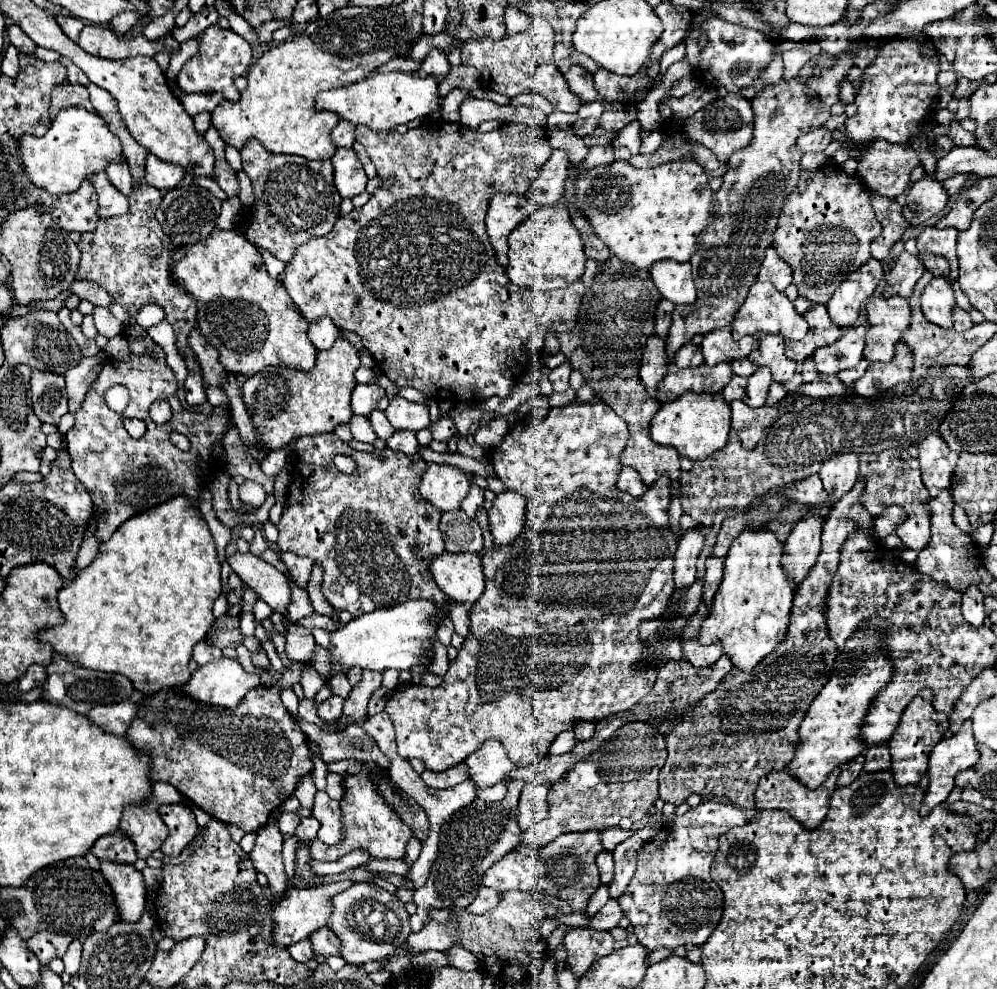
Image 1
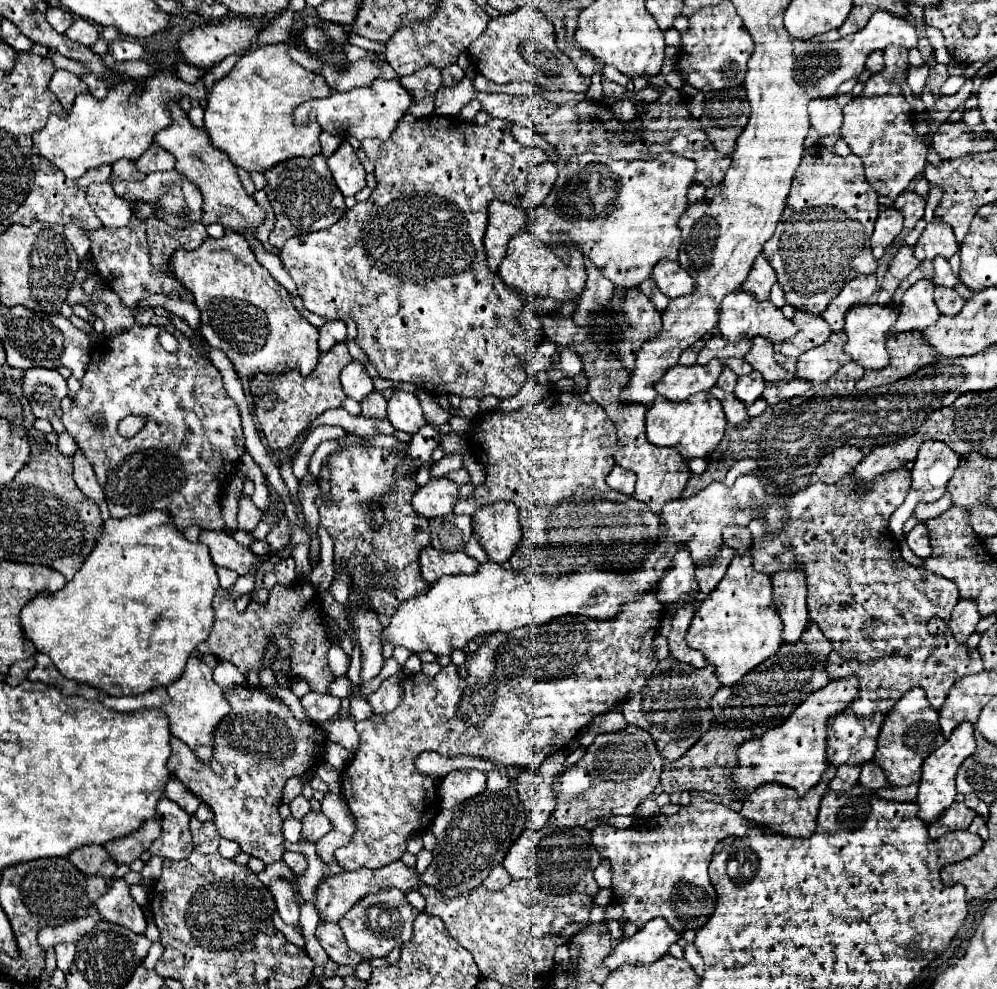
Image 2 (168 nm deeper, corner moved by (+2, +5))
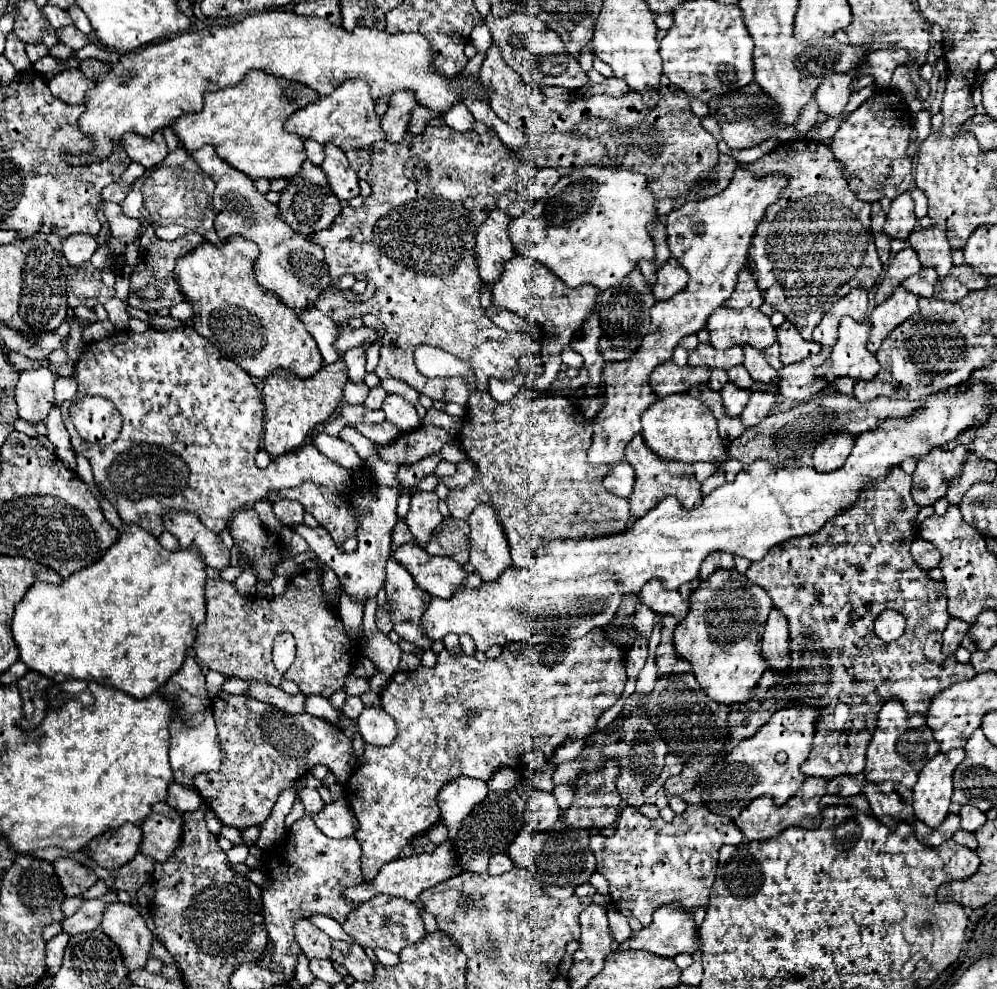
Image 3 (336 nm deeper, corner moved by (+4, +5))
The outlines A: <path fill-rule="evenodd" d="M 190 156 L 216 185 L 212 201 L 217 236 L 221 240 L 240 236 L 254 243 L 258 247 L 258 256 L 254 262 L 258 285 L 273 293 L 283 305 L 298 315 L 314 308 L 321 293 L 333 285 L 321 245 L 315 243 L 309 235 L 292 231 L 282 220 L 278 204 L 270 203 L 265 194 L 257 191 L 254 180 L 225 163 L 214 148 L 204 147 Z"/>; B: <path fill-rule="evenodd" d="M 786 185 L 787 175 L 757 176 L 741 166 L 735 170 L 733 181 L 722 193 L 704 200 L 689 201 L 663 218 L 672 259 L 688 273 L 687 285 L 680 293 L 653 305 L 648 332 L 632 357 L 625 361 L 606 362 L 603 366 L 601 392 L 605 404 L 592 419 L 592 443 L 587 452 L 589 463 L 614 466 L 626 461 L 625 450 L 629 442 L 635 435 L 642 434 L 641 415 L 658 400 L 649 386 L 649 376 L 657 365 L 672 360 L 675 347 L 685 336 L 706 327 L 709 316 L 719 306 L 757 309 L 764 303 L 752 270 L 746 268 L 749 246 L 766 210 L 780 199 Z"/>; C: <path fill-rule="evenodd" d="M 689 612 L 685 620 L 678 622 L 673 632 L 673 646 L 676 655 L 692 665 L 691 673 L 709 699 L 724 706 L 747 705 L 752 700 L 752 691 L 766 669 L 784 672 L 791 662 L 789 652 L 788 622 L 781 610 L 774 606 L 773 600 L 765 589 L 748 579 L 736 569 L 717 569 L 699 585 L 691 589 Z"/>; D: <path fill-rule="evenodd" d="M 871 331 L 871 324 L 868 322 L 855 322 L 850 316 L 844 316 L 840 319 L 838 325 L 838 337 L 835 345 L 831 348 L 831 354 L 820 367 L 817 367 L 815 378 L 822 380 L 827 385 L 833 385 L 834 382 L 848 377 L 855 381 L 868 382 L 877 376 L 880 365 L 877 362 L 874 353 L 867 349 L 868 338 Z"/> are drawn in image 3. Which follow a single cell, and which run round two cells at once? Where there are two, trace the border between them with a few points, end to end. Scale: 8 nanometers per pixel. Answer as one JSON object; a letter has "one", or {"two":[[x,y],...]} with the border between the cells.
{"A":"one","B":{"two":[[745,268],[737,275],[735,287],[724,305]]},"C":{"two":[[774,606],[768,612],[760,639],[760,652],[764,658],[766,668]]},"D":"one"}

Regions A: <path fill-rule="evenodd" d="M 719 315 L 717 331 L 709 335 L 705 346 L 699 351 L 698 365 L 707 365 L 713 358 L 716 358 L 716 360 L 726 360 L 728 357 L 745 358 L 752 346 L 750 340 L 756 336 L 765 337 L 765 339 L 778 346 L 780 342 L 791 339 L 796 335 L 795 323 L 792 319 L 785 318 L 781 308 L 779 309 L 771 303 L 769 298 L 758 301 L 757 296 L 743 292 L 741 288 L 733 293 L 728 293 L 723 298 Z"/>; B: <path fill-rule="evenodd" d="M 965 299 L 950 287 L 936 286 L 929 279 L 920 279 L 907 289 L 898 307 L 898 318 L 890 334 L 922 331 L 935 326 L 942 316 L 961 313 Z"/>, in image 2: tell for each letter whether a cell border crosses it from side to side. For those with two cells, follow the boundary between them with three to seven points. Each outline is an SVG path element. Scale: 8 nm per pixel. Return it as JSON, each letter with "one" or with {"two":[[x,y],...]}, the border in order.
{"A":{"two":[[715,332],[730,341],[737,341],[742,338],[749,340]]},"B":{"two":[[935,285],[933,300],[942,315]]}}

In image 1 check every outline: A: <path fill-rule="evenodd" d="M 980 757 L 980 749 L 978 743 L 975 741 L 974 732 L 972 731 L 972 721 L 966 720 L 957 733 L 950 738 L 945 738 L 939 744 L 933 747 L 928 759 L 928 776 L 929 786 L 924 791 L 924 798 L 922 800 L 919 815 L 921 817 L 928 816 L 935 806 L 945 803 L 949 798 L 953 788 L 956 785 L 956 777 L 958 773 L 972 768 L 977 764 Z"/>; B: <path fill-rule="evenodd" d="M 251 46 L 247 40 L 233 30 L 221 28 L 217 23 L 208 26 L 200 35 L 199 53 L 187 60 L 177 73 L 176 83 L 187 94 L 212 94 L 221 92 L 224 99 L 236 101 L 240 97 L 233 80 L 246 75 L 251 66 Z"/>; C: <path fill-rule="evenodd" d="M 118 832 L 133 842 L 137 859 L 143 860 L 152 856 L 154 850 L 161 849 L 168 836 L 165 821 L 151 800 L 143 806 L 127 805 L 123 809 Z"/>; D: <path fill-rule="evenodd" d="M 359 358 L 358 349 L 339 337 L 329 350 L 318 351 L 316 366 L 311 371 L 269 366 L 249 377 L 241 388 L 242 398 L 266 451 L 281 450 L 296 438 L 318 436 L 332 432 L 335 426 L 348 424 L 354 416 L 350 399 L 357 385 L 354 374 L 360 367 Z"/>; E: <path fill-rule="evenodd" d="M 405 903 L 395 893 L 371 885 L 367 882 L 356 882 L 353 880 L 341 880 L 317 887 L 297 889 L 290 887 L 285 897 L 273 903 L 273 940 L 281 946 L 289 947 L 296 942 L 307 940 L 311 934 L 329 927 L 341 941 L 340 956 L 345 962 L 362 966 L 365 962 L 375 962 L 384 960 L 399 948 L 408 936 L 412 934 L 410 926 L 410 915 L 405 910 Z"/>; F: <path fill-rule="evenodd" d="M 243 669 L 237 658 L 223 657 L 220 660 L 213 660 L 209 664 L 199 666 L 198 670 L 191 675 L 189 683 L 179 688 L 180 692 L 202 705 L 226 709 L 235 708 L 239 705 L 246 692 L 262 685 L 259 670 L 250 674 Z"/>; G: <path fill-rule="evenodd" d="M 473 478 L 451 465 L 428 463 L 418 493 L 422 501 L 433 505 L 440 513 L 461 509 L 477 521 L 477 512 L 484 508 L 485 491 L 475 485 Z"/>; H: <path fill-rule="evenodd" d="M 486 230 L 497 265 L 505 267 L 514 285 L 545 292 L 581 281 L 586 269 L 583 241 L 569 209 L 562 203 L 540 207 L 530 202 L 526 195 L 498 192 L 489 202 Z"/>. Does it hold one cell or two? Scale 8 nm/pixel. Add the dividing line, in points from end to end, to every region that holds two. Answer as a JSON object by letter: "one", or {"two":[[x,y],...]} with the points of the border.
{"A":"one","B":"one","C":"one","D":"one","E":{"two":[[353,883],[343,891],[340,891],[331,900],[333,908],[328,917],[328,926]]},"F":"one","G":{"two":[[468,475],[470,489],[460,502],[460,508]]},"H":{"two":[[539,206],[508,235],[507,263],[505,267]]}}

